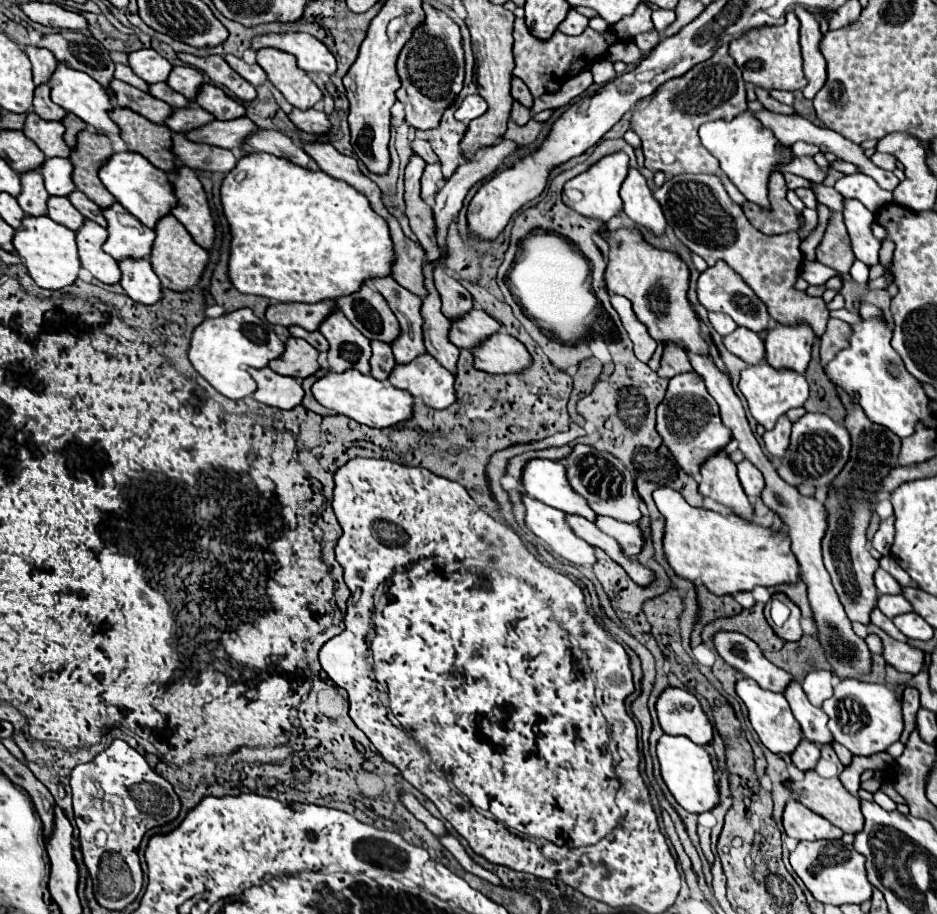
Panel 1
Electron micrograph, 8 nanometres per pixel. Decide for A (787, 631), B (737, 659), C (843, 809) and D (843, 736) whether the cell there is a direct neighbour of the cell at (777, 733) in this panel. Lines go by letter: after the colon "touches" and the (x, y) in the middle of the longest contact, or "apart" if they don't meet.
A: apart
B: touches (761, 686)
C: apart
D: apart

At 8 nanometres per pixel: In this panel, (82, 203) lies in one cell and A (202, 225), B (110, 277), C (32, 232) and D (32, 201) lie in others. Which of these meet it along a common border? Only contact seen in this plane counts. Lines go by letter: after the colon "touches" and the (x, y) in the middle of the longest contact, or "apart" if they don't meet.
A: apart
B: touches (96, 223)
C: apart
D: apart

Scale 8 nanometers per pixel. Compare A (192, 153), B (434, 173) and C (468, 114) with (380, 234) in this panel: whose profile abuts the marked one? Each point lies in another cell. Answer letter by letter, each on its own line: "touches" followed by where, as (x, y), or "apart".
A: touches (234, 167)
B: apart
C: apart

